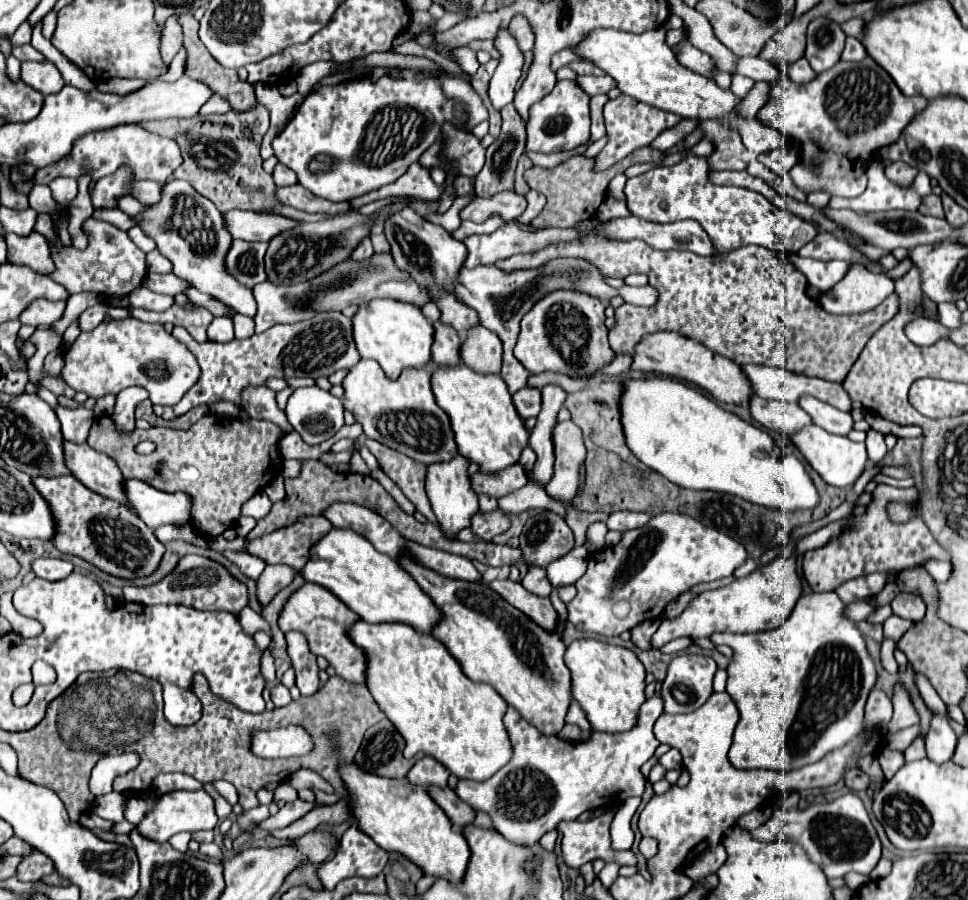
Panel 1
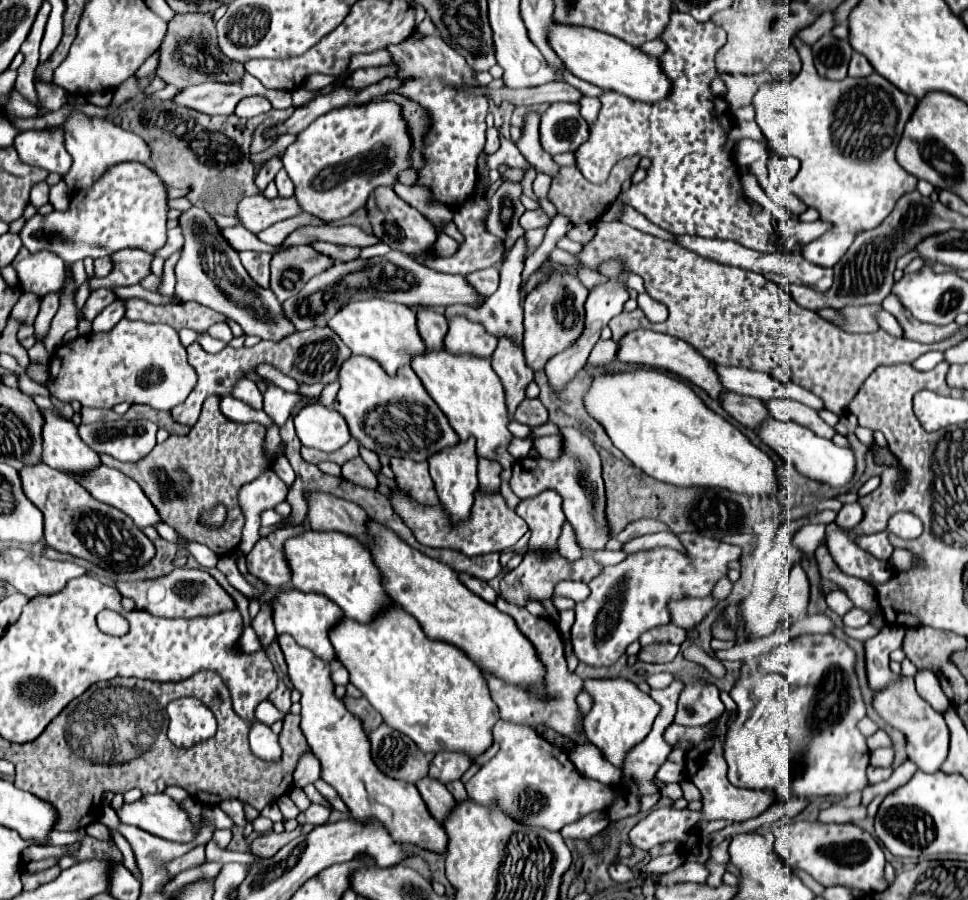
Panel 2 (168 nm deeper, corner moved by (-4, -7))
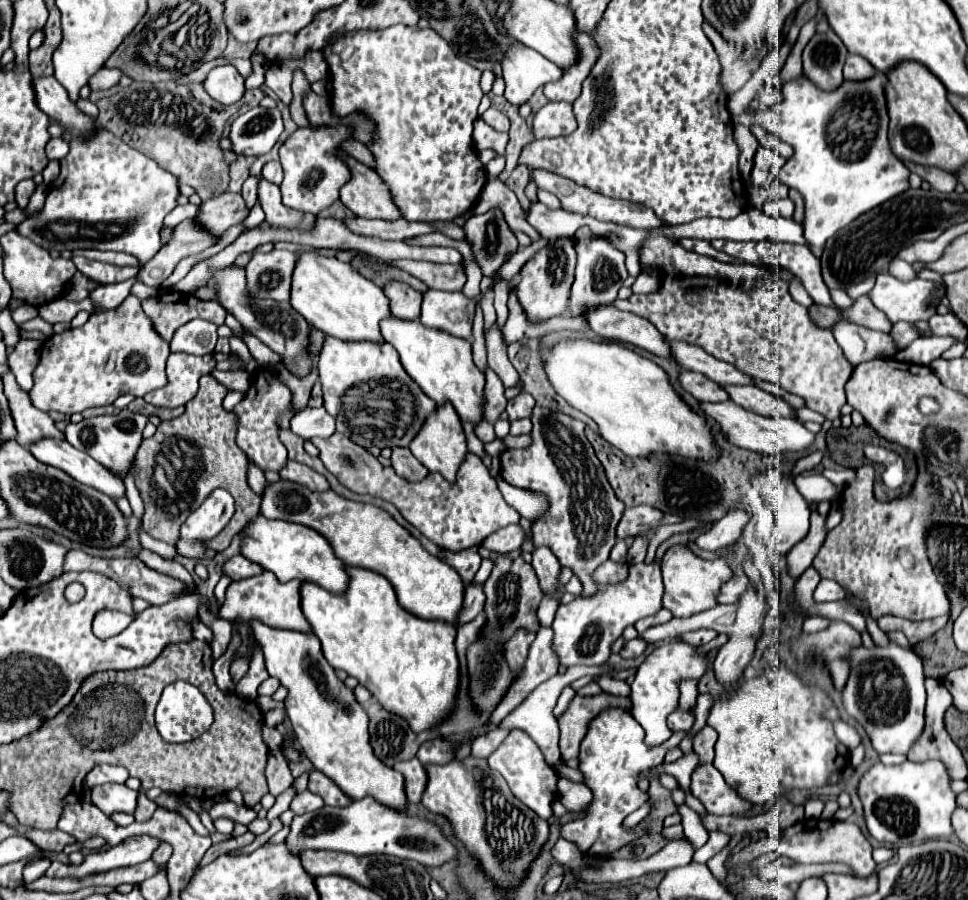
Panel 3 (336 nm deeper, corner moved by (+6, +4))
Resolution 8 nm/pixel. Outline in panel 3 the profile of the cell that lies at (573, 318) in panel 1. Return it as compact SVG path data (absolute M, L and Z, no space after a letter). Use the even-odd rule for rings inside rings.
M557 237L551 239L545 247L541 247L521 269L519 285L515 287L515 293L519 297L521 307L525 309L529 321L543 321L551 319L567 307L569 301L569 289L573 283L573 271L575 271L575 249L573 241L569 237Z

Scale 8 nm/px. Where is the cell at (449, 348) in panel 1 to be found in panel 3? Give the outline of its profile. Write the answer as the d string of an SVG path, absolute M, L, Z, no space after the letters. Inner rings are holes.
M389 281L383 287L389 297L391 315L399 319L417 319L421 313L421 293L401 281Z

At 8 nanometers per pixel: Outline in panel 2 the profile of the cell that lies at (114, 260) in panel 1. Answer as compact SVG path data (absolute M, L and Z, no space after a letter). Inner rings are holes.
M141 248L117 250L111 254L113 270L109 272L109 276L105 276L103 280L89 276L87 284L91 290L99 290L99 288L115 290L121 286L139 284L145 276L151 274L151 260L153 260L153 256Z

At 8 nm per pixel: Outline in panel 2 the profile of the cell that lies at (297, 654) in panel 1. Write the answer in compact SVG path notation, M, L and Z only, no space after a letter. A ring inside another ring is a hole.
M289 634L279 636L285 662L289 666L289 678L301 692L301 730L321 762L321 778L337 790L345 800L353 820L367 822L375 818L397 844L415 844L435 854L447 854L447 832L427 810L419 790L413 784L391 780L371 760L371 746L361 728L361 720L353 716L345 704L333 694L333 682L329 678L331 666L317 658L309 648L299 646Z

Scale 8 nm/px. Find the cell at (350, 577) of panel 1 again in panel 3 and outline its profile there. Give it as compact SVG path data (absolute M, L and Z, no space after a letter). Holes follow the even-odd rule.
M257 515L245 529L241 537L241 555L249 561L261 565L265 571L273 571L279 581L311 581L321 585L327 591L341 593L347 587L345 565L335 557L329 541L325 541L317 531L289 523L289 521L273 521L263 515Z

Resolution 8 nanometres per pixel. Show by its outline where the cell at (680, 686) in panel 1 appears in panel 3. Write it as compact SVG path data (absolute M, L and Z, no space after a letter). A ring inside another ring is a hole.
M677 709L677 711L673 711L673 713L669 715L667 725L669 725L669 729L671 729L673 733L675 733L675 731L687 733L687 731L693 727L693 721L695 721L693 713L681 713L681 711Z

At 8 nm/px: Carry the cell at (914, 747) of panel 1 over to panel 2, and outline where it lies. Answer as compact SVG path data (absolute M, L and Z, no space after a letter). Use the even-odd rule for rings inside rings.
M911 760L903 762L903 764L893 772L893 776L891 776L887 782L877 784L879 794L889 794L889 792L893 792L895 788L899 788L899 786L907 784L907 782L913 778L913 774L915 774L915 772L917 772L917 764L915 764L915 762L911 762Z

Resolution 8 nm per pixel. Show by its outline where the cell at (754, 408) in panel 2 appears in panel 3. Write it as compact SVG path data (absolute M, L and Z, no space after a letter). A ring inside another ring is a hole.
M681 371L679 373L679 385L691 393L695 399L699 401L725 401L729 399L729 395L715 383L715 381L709 381L705 375L701 373L693 373L693 371Z

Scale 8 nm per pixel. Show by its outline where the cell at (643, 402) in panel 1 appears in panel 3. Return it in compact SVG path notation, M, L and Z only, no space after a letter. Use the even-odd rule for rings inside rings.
M561 339L551 347L551 355L543 359L543 369L557 391L571 407L591 417L605 441L621 449L629 457L645 457L651 453L681 453L685 457L713 457L717 453L713 435L703 415L693 413L683 399L671 387L667 373L653 361L637 355L615 341L593 341L593 339Z

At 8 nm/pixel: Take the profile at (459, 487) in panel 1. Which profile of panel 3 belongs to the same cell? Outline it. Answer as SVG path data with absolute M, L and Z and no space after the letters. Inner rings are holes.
M443 403L435 407L435 411L425 419L415 439L409 443L409 449L431 473L441 473L447 481L453 483L457 469L461 465L461 459L465 459L467 455L467 439L461 427L461 419L457 417L457 411L453 409L453 405Z

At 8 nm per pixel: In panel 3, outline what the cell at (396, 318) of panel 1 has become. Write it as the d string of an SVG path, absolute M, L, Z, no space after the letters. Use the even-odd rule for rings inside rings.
M317 251L297 253L291 283L291 305L317 331L345 341L383 341L379 321L391 315L389 301L381 287L365 279L349 263L319 255Z

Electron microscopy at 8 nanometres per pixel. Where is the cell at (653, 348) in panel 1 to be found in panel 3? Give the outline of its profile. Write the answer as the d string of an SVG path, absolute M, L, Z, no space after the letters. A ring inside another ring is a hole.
M599 305L599 307L591 307L585 313L585 319L589 323L589 329L601 339L629 343L653 355L671 359L665 337L657 333L657 329L639 315L621 311L613 305Z

